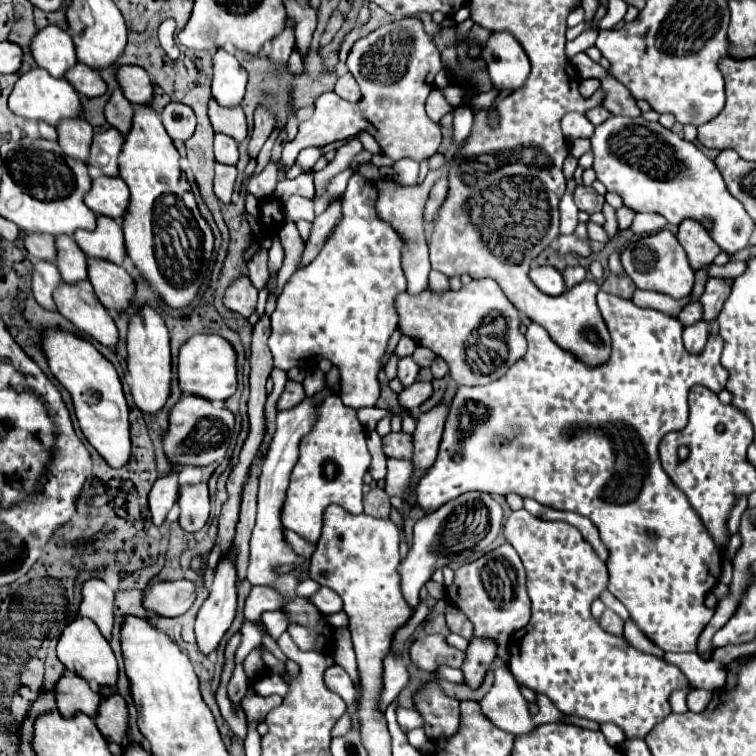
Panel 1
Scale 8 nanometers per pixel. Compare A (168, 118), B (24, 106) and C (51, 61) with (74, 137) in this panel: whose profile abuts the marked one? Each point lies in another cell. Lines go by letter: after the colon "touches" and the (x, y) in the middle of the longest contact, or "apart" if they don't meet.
A: apart
B: touches (66, 120)
C: apart

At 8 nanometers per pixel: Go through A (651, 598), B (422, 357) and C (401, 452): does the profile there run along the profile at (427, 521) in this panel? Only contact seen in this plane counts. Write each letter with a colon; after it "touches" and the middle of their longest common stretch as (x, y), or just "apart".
A: touches (458, 496)
B: apart
C: apart

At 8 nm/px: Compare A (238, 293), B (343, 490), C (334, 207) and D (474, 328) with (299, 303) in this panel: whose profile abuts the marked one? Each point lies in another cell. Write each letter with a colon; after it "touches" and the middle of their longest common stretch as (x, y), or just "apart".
A: apart
B: touches (345, 404)
C: touches (328, 236)
D: touches (396, 308)

